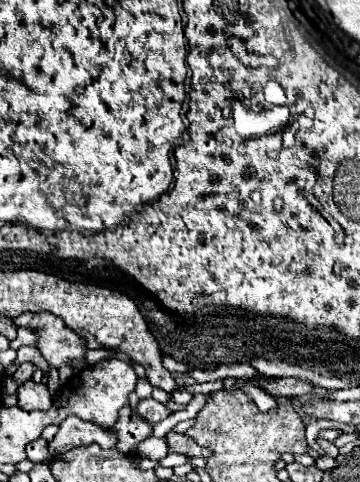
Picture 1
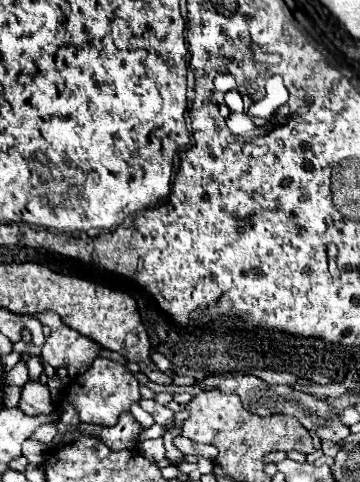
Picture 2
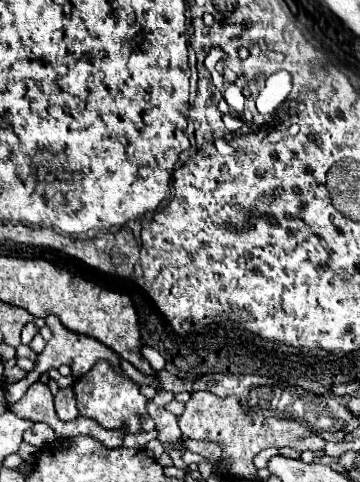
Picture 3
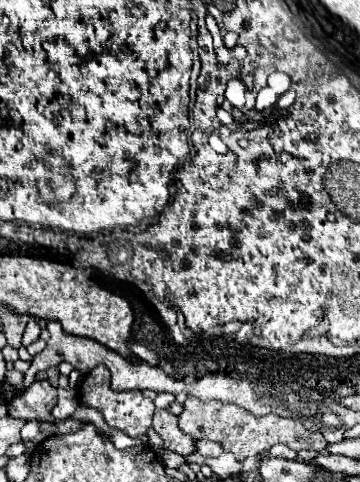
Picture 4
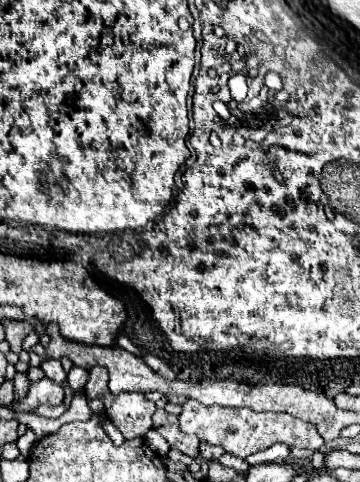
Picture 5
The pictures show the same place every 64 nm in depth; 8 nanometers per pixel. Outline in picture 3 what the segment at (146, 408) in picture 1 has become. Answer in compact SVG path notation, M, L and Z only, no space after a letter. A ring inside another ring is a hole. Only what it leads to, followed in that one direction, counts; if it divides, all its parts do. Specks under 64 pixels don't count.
M152 400L148 402L148 414L150 414L150 418L156 422L156 430L160 432L160 442L168 448L168 444L170 442L174 442L176 444L176 448L178 450L182 450L182 432L180 432L180 428L178 428L178 418L172 414L172 412L168 412L166 408L160 408L160 406L156 406Z

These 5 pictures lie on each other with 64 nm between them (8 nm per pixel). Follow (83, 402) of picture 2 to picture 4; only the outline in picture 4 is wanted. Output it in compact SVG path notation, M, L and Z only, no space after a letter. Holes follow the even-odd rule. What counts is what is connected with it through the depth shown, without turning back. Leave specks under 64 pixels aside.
M98 364L92 372L88 372L88 376L84 376L84 380L80 382L78 394L80 394L80 402L84 402L90 408L96 408L104 416L104 420L110 428L122 430L132 438L144 436L148 426L152 424L154 402L150 398L144 398L140 390L124 390L124 392L112 390L110 388L110 372L104 364Z

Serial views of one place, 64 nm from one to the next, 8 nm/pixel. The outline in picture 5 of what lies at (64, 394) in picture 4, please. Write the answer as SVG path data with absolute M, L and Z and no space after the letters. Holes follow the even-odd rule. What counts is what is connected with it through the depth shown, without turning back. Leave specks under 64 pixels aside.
M62 402L60 406L36 408L36 412L34 412L34 414L38 414L38 416L46 416L46 418L58 418L58 416L62 416L66 410L68 410L68 404L66 404L66 402Z

